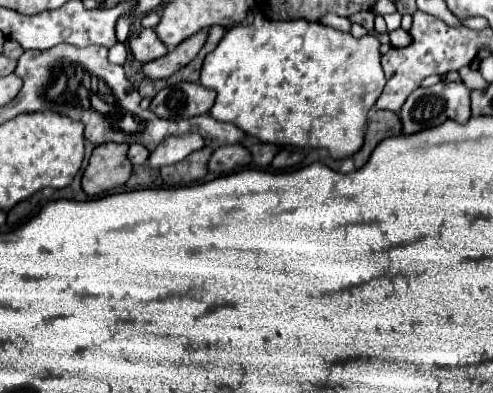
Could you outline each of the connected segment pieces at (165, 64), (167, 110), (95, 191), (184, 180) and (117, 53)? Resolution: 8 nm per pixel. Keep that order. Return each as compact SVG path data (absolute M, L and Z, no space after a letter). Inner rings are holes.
M201 30L199 34L183 40L177 48L173 48L171 52L167 52L163 58L159 60L151 60L147 64L141 66L141 74L145 78L151 80L161 80L161 78L169 78L171 74L175 74L177 70L181 70L183 66L187 66L201 50L201 46L207 40L207 32Z
M179 82L167 86L151 100L149 110L159 118L193 118L207 114L215 102L215 92L203 88L201 84Z
M101 144L93 150L83 172L83 190L87 196L99 196L107 190L123 186L131 176L127 144Z
M211 148L197 150L189 154L185 160L173 164L173 166L163 166L161 176L167 186L177 188L177 186L189 186L197 180L201 180L207 174L207 162L211 158Z
M117 42L115 46L111 46L111 50L109 50L109 62L113 62L113 64L123 64L125 58L127 58L127 48L125 48L125 44Z

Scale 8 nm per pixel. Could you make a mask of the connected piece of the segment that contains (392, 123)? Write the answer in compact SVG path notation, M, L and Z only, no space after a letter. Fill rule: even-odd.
M375 110L371 120L369 120L369 126L367 126L367 134L365 134L365 144L363 148L353 156L355 160L355 168L361 168L371 152L375 150L375 146L389 138L389 136L397 136L401 134L401 122L399 122L399 116L395 112L387 112L387 110Z

